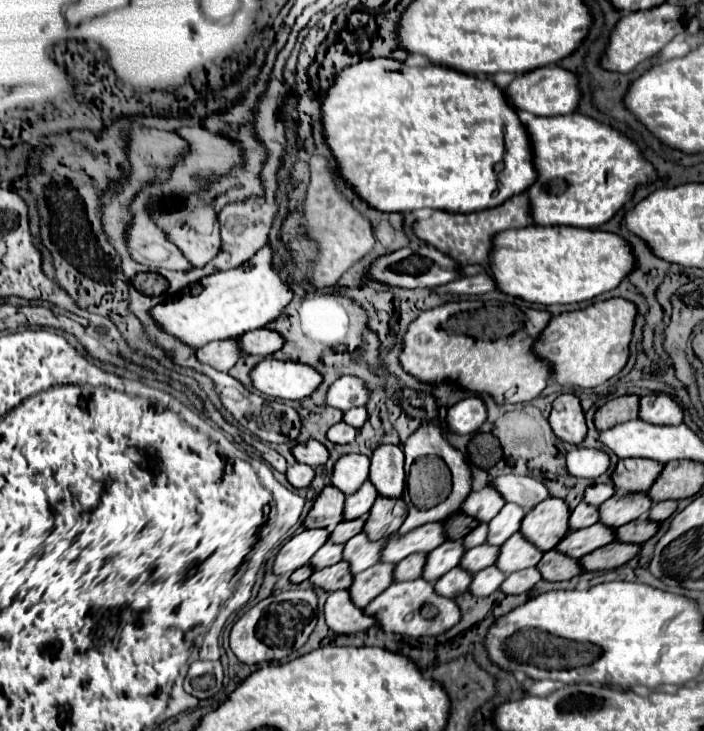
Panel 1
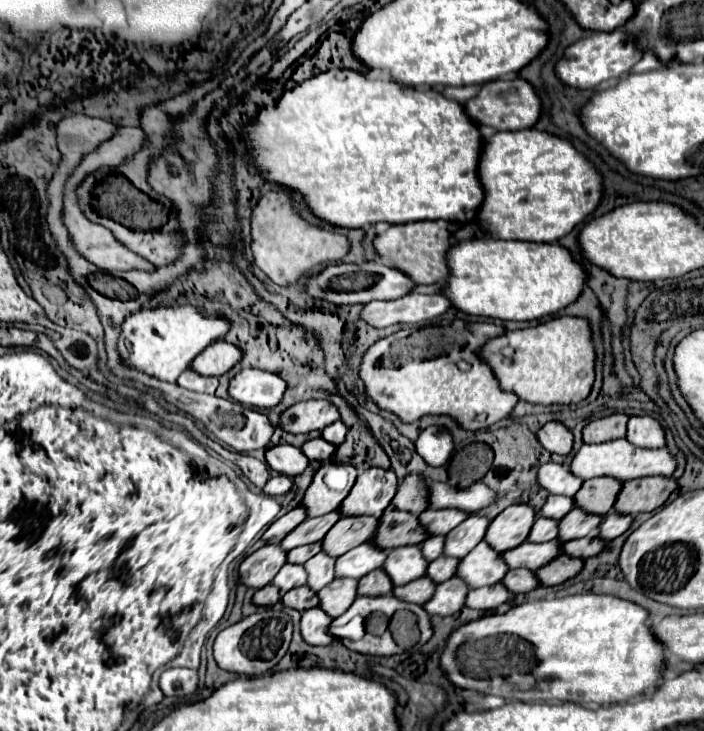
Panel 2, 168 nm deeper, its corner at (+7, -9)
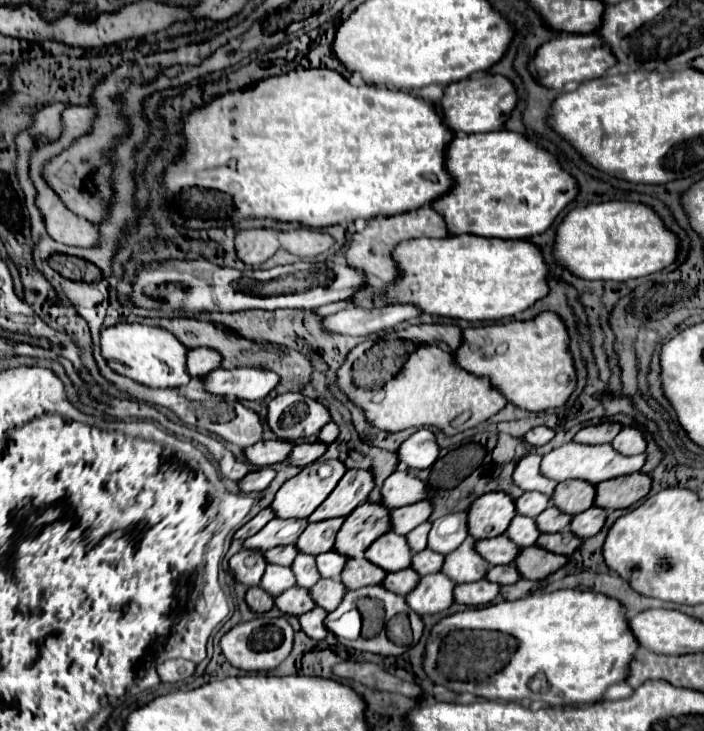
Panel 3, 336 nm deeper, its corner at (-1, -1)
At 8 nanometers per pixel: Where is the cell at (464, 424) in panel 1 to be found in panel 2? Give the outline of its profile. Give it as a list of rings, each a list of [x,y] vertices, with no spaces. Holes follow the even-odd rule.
[[[426,427],[416,439],[416,451],[424,457],[426,463],[434,467],[444,465],[450,459],[452,449],[454,449],[454,439],[446,429]]]

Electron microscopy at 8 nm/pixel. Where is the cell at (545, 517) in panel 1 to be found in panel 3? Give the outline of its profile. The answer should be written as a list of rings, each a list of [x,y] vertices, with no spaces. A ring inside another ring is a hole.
[[[484,493],[468,507],[468,535],[474,539],[498,537],[516,515],[512,497],[506,493]]]

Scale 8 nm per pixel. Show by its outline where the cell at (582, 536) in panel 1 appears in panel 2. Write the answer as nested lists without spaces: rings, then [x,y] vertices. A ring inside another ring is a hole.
[[[546,541],[546,543],[524,543],[516,549],[510,549],[504,553],[504,559],[512,569],[516,567],[526,567],[532,571],[542,569],[550,561],[554,561],[558,555],[562,555],[562,541]]]

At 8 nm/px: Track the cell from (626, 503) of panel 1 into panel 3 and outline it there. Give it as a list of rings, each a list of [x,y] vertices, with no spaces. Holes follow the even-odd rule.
[[[544,509],[534,521],[536,521],[536,527],[540,529],[540,533],[556,533],[556,531],[564,531],[568,527],[568,521],[572,519],[572,515],[566,515],[566,513],[560,513],[558,509]]]

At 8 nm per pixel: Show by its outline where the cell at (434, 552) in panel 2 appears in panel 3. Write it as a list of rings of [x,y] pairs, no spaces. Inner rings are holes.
[[[422,523],[418,527],[414,527],[410,533],[406,533],[406,541],[410,545],[410,551],[412,553],[418,553],[422,549],[426,549],[426,537],[428,537],[428,529],[430,529],[430,523]]]

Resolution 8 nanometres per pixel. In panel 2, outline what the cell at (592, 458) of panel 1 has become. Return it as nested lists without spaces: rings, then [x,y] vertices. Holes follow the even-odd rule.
[[[550,461],[550,463],[540,467],[538,483],[544,489],[548,489],[550,493],[554,493],[554,495],[568,495],[568,497],[572,497],[572,495],[576,495],[582,489],[584,479],[576,477],[570,471],[570,467]]]

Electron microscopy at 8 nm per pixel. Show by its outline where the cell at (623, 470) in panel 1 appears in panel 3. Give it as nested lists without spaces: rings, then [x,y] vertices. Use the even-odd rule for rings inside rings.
[[[572,479],[572,481],[558,483],[554,487],[550,501],[562,513],[576,515],[576,513],[582,513],[584,509],[592,507],[592,493],[594,493],[594,485]]]

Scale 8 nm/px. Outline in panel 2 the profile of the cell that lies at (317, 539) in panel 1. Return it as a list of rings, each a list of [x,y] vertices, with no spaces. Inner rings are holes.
[[[266,545],[250,553],[240,565],[240,577],[246,587],[262,589],[288,563],[288,553],[280,545]]]

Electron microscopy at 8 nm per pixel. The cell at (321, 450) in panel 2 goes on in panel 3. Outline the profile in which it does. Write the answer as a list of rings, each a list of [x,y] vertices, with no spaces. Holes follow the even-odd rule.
[[[318,441],[316,443],[298,443],[292,447],[292,451],[284,459],[284,463],[294,465],[294,467],[304,467],[304,465],[310,465],[312,461],[316,461],[324,451],[326,451],[326,445],[318,443]]]

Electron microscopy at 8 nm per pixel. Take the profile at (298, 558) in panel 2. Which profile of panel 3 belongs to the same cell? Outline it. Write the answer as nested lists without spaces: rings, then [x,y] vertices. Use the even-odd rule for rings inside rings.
[[[284,545],[284,547],[274,547],[264,551],[264,559],[266,563],[274,563],[274,565],[292,565],[294,557],[296,557],[296,547],[294,545]]]

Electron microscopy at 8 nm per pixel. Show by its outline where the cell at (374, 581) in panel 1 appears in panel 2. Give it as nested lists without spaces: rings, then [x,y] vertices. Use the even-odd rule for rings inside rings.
[[[336,579],[332,585],[320,589],[320,607],[330,617],[340,617],[358,597],[358,581],[356,579]]]

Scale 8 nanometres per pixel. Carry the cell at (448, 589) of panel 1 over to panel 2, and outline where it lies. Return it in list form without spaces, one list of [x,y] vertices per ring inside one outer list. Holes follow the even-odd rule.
[[[422,577],[420,581],[412,581],[412,585],[396,587],[392,593],[396,597],[402,597],[402,601],[424,605],[434,597],[434,591],[436,591],[436,583],[430,577]]]

